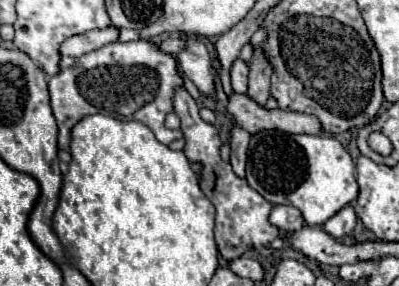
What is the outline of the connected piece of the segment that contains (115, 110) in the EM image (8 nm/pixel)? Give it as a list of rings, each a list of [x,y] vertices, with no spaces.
[[[153,40],[113,42],[81,56],[75,66],[49,78],[51,108],[59,126],[59,150],[71,150],[71,128],[89,114],[115,114],[113,118],[123,122],[137,120],[149,126],[159,142],[171,144],[183,136],[179,134],[181,130],[169,130],[163,124],[163,114],[173,112],[177,86],[183,86],[183,78],[175,56],[163,52],[161,44]]]

